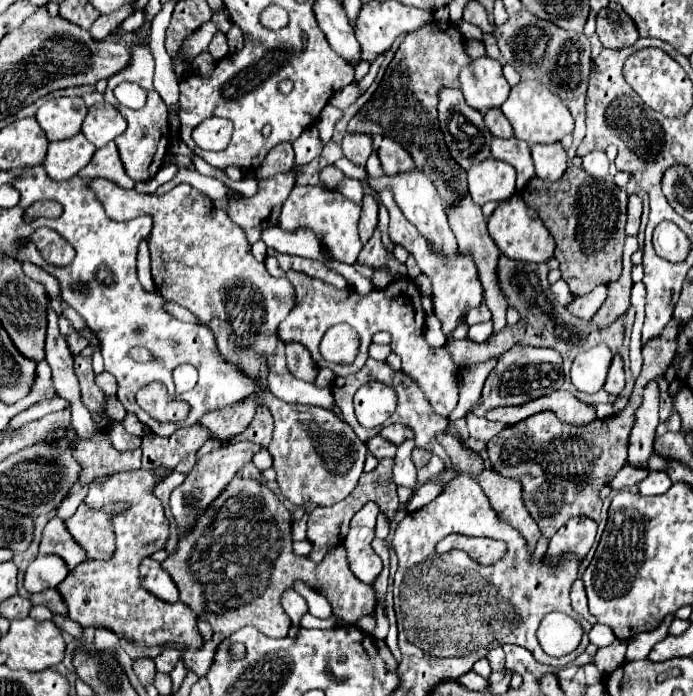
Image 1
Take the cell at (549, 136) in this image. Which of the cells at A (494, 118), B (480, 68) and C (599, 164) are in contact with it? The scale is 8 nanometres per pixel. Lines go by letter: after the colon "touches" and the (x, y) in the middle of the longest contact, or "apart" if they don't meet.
A: touches (508, 120)
B: touches (507, 97)
C: apart

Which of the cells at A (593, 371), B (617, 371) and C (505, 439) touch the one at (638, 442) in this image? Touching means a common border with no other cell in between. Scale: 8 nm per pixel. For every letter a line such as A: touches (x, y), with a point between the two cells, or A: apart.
A: apart
B: apart
C: touches (634, 418)

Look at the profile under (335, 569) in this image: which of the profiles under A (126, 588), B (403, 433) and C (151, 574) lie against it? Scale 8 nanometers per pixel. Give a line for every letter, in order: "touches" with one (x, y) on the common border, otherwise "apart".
A: touches (188, 608)
B: apart
C: touches (171, 578)

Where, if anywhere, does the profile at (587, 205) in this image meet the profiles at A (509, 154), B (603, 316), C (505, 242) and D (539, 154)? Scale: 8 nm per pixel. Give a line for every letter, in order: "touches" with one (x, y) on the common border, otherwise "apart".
A: touches (526, 184)
B: touches (622, 262)
C: touches (540, 221)
D: touches (550, 180)

